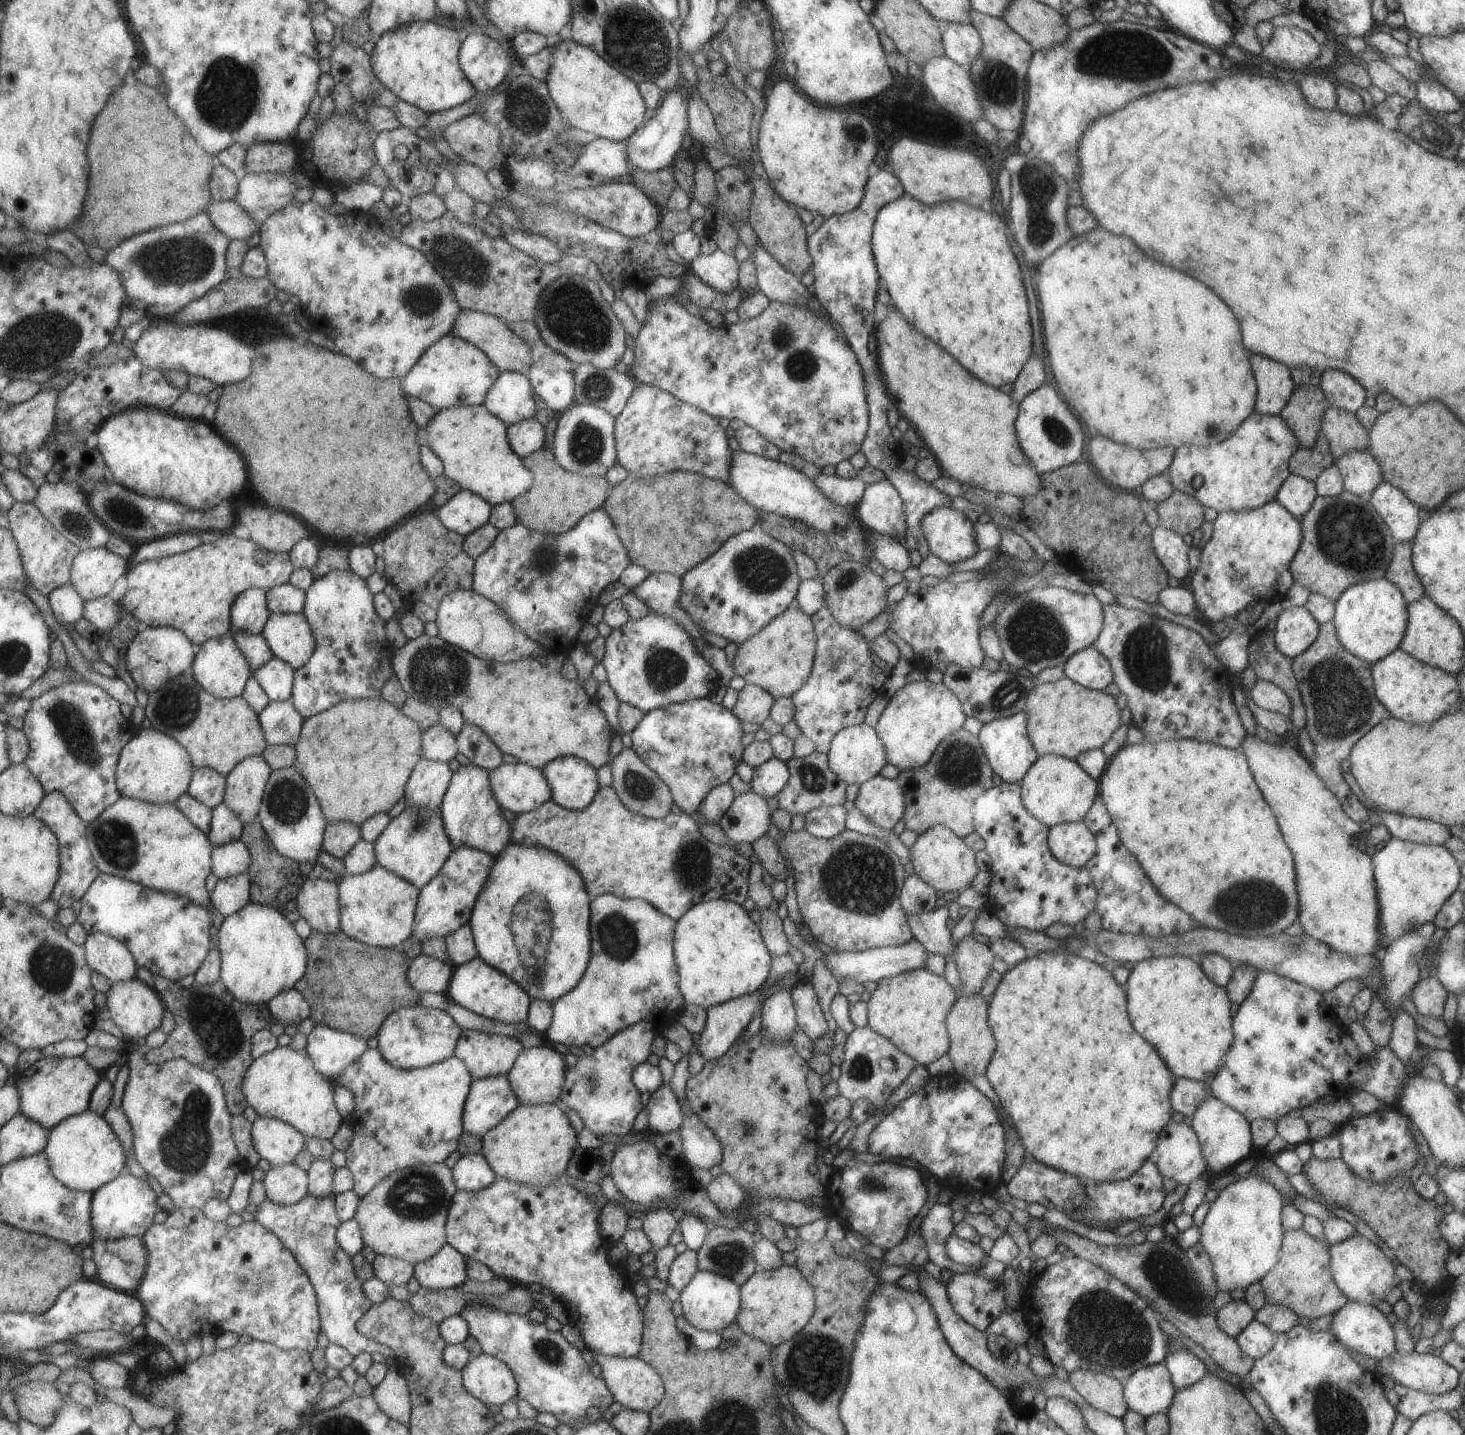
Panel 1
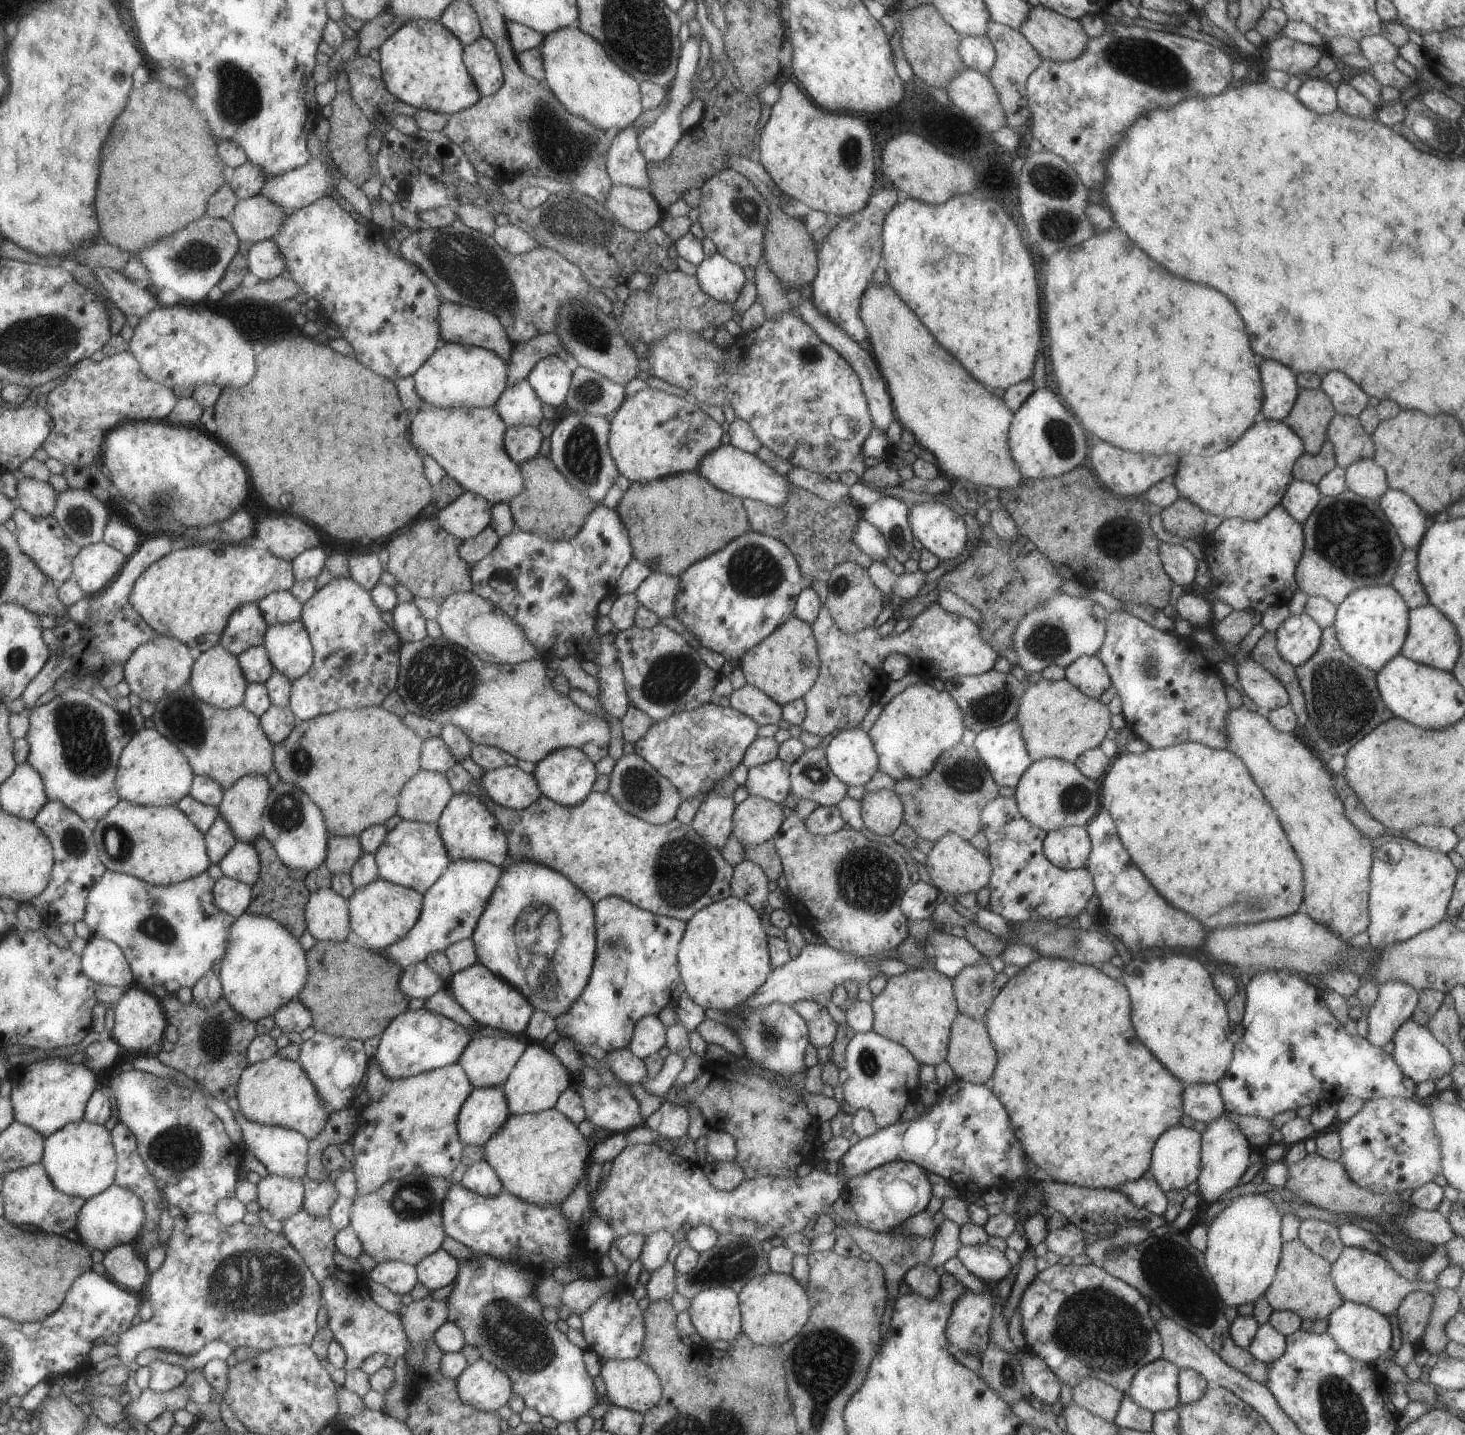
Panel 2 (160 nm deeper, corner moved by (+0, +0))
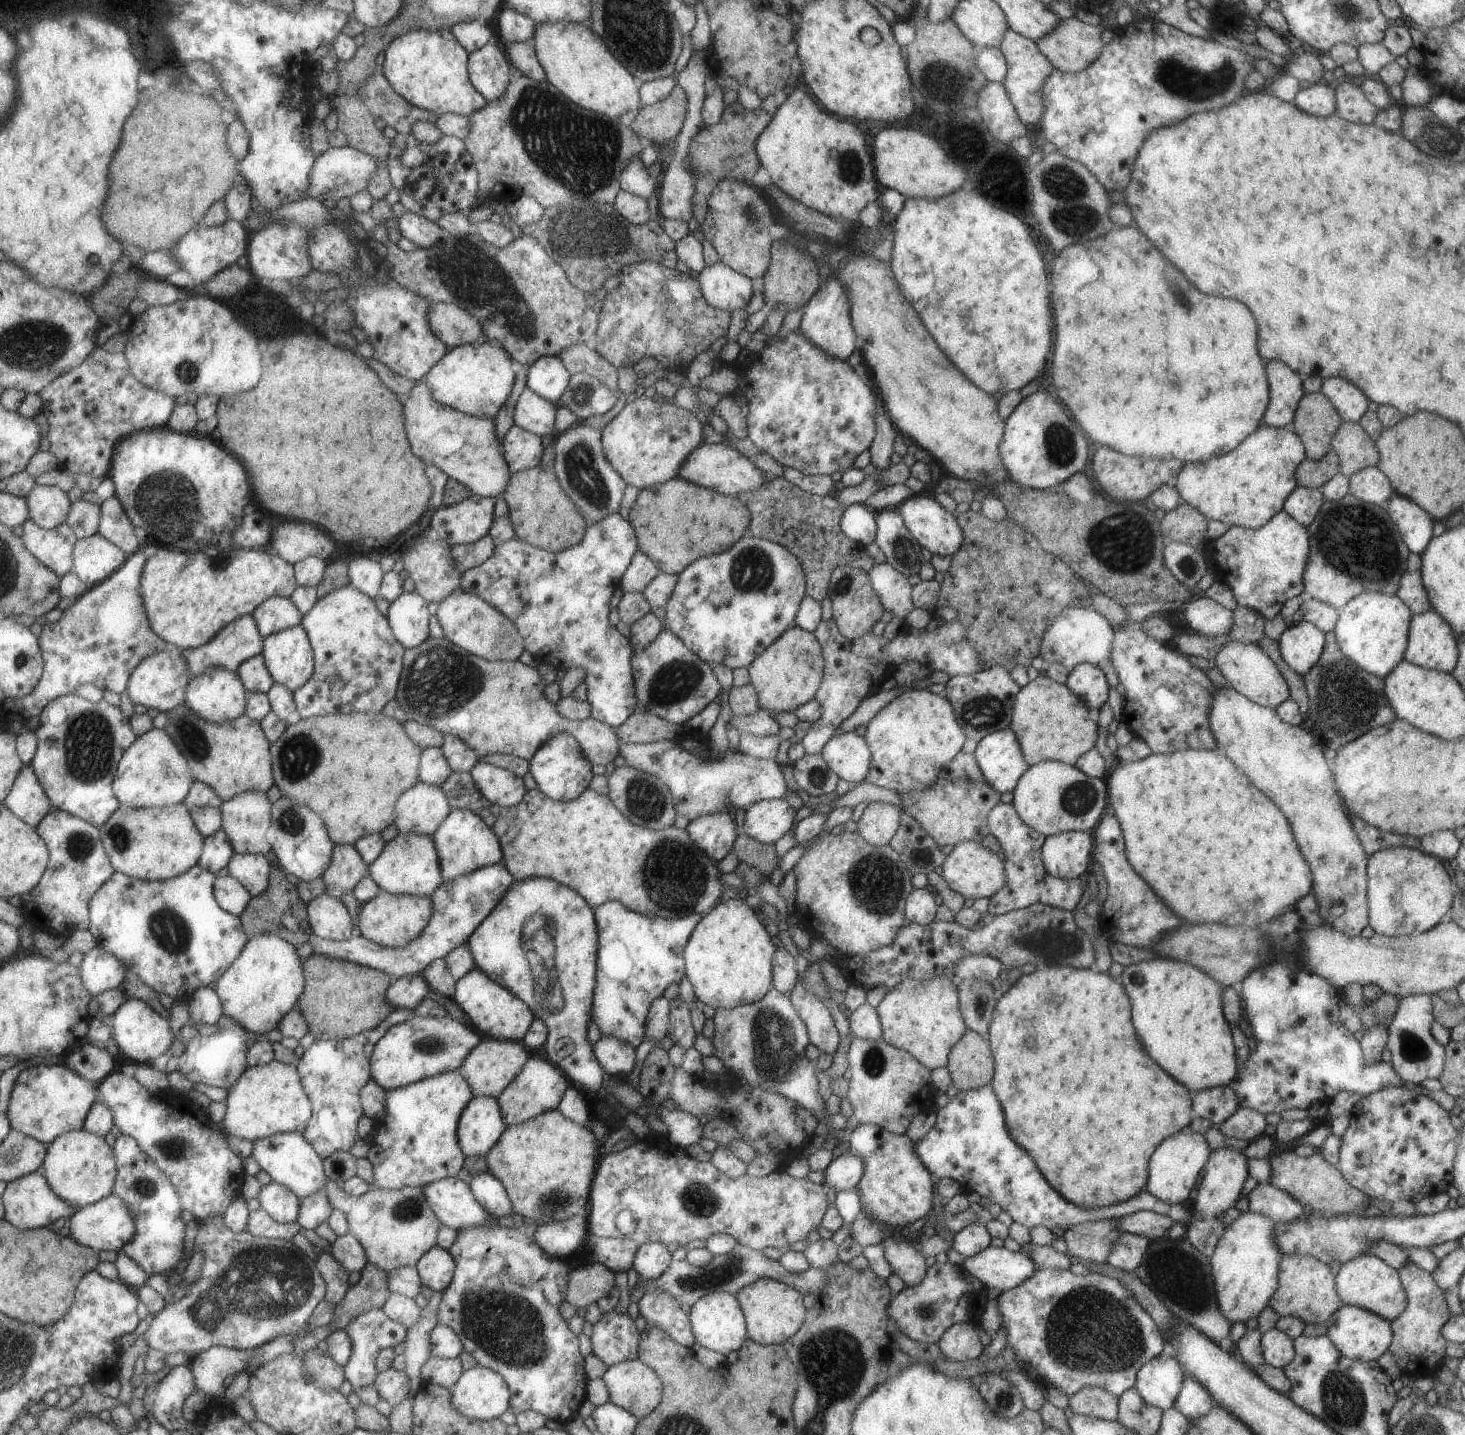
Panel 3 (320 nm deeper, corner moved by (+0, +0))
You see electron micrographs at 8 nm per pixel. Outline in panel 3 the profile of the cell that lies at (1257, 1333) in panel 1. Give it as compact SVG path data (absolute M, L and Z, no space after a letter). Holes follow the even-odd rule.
M1276 1327L1260 1335L1260 1347L1265 1364L1283 1369L1293 1360L1292 1339Z

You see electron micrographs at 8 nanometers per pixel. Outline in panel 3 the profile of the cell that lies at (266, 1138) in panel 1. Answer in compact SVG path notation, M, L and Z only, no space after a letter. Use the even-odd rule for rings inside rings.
M279 1133L256 1140L250 1156L256 1160L258 1168L270 1176L271 1181L284 1186L298 1199L322 1191L325 1186L322 1158L300 1133Z

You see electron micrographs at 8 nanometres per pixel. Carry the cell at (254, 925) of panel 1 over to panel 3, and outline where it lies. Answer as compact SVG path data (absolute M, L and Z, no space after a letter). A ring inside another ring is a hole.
M253 935L227 970L215 981L215 992L222 1006L222 1014L234 1020L239 1026L252 1034L265 1035L269 1030L278 1028L278 1022L295 1008L297 998L304 989L302 959L295 953L295 947L277 935Z

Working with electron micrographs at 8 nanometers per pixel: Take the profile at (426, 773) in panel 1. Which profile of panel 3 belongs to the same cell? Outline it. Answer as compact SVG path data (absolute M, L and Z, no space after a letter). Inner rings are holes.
M418 780L397 798L393 807L393 824L398 834L416 833L432 837L450 809L441 787Z

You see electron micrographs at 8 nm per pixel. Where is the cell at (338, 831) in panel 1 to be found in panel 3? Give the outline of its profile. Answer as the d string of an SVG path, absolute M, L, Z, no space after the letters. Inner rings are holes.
M334 844L330 859L331 862L320 879L325 894L340 899L345 893L351 893L353 887L368 874L368 865L353 845Z

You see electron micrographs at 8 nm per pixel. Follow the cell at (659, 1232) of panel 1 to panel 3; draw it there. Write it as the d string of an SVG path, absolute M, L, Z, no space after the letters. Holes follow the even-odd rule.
M643 1243L635 1251L632 1267L643 1279L657 1278L672 1260L671 1253L661 1243Z

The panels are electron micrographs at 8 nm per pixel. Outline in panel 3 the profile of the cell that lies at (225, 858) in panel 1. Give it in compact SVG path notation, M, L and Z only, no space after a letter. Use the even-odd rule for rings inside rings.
M233 853L226 864L229 876L233 877L252 896L259 896L268 885L271 866L266 855Z

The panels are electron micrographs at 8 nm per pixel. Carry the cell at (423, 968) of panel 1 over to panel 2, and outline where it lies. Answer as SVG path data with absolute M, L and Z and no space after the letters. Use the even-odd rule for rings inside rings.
M423 960L409 966L399 976L399 990L410 1000L411 998L421 998L425 1000L436 990L446 987L437 974L435 974Z

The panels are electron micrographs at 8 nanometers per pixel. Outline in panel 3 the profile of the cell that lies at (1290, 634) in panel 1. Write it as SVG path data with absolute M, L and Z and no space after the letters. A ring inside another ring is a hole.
M1301 620L1285 626L1277 642L1287 666L1304 677L1316 665L1323 650L1324 632Z

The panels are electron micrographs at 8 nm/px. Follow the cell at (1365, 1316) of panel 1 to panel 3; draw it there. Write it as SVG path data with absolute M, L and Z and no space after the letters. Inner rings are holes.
M1342 1304L1325 1322L1326 1335L1333 1346L1350 1359L1369 1362L1377 1360L1388 1349L1392 1339L1390 1322L1368 1310Z

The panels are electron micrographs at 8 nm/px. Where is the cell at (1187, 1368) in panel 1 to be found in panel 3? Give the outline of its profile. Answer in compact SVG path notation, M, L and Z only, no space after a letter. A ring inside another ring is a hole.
M1185 1377L1172 1407L1185 1418L1198 1419L1205 1416L1215 1405L1211 1395L1191 1377Z

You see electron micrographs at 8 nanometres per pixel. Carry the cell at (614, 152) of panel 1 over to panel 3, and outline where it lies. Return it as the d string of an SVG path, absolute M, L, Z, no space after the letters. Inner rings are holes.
M634 157L619 174L619 186L625 192L647 200L653 192L657 194L656 179L651 178L639 157Z

